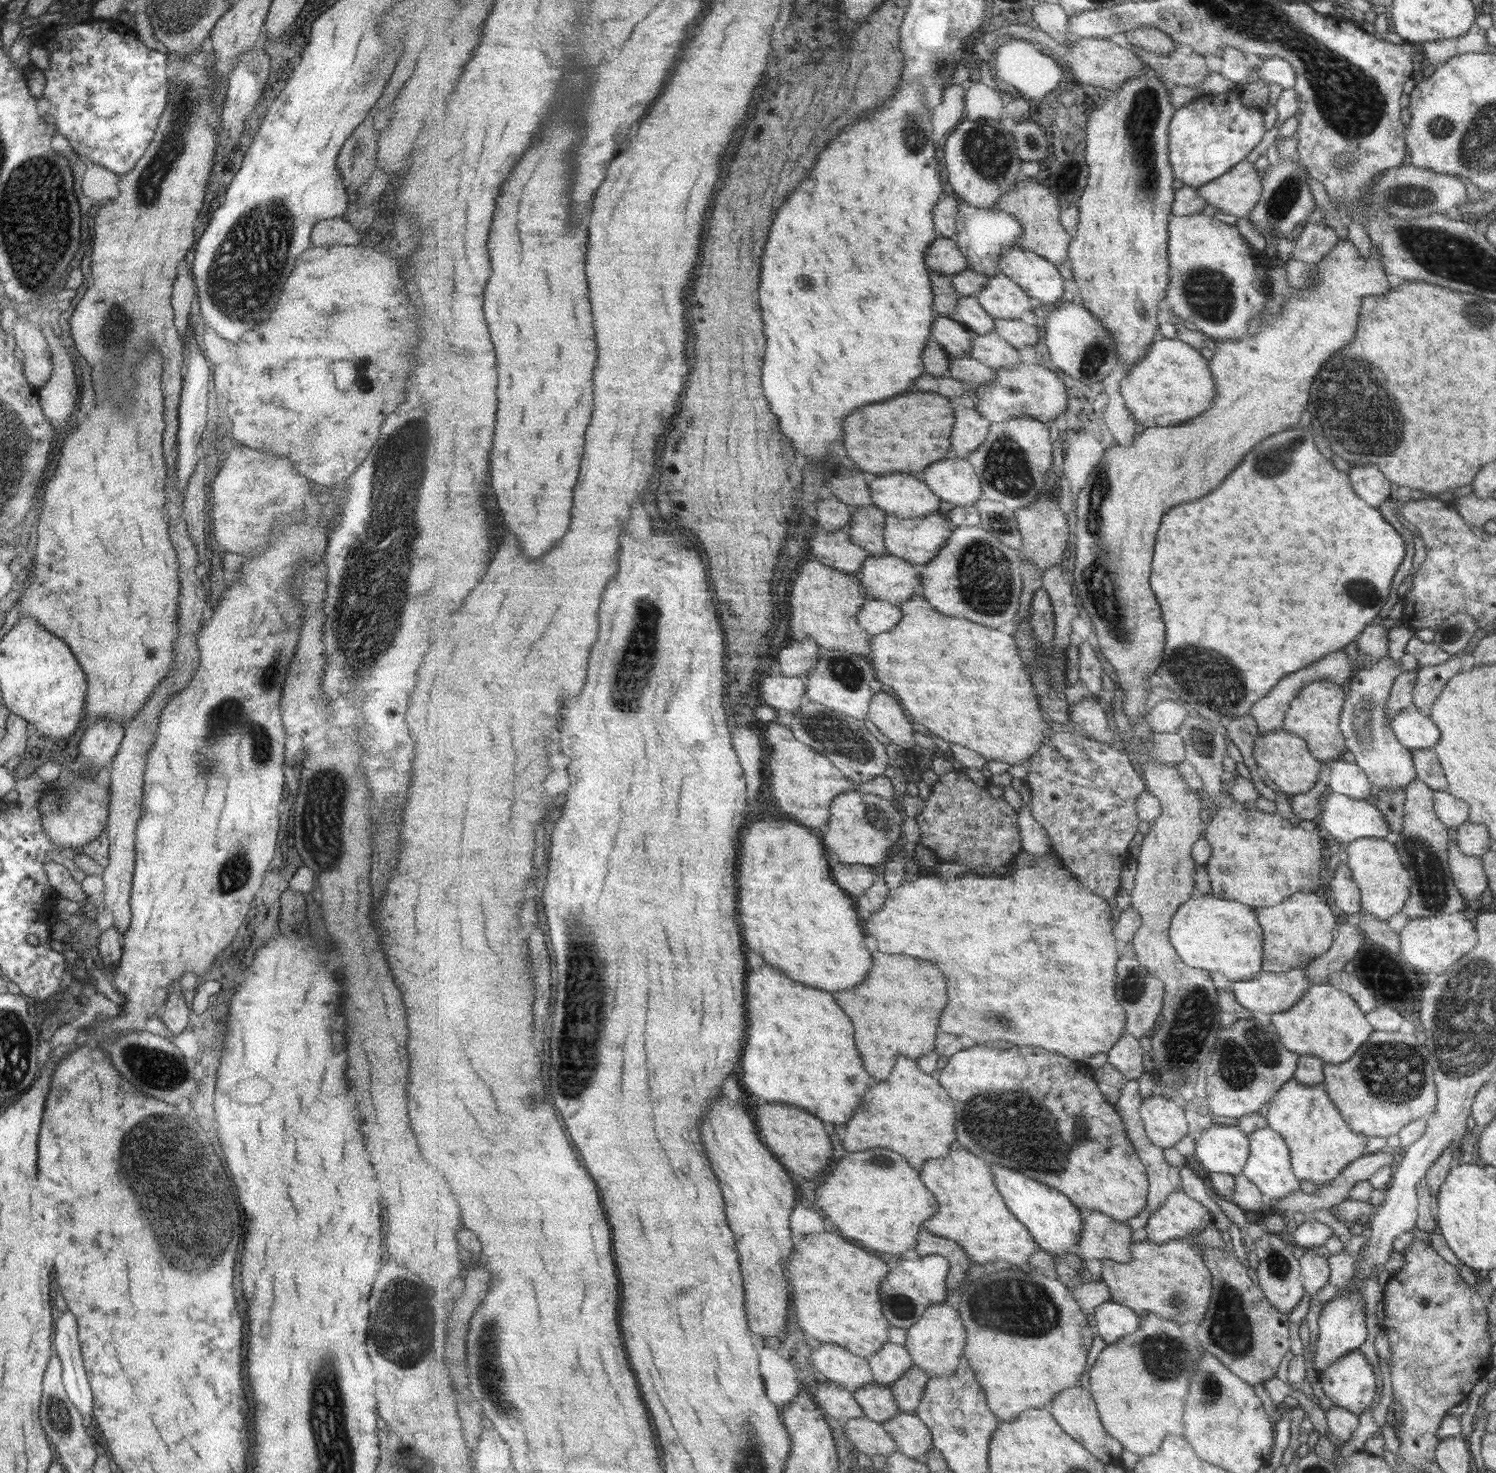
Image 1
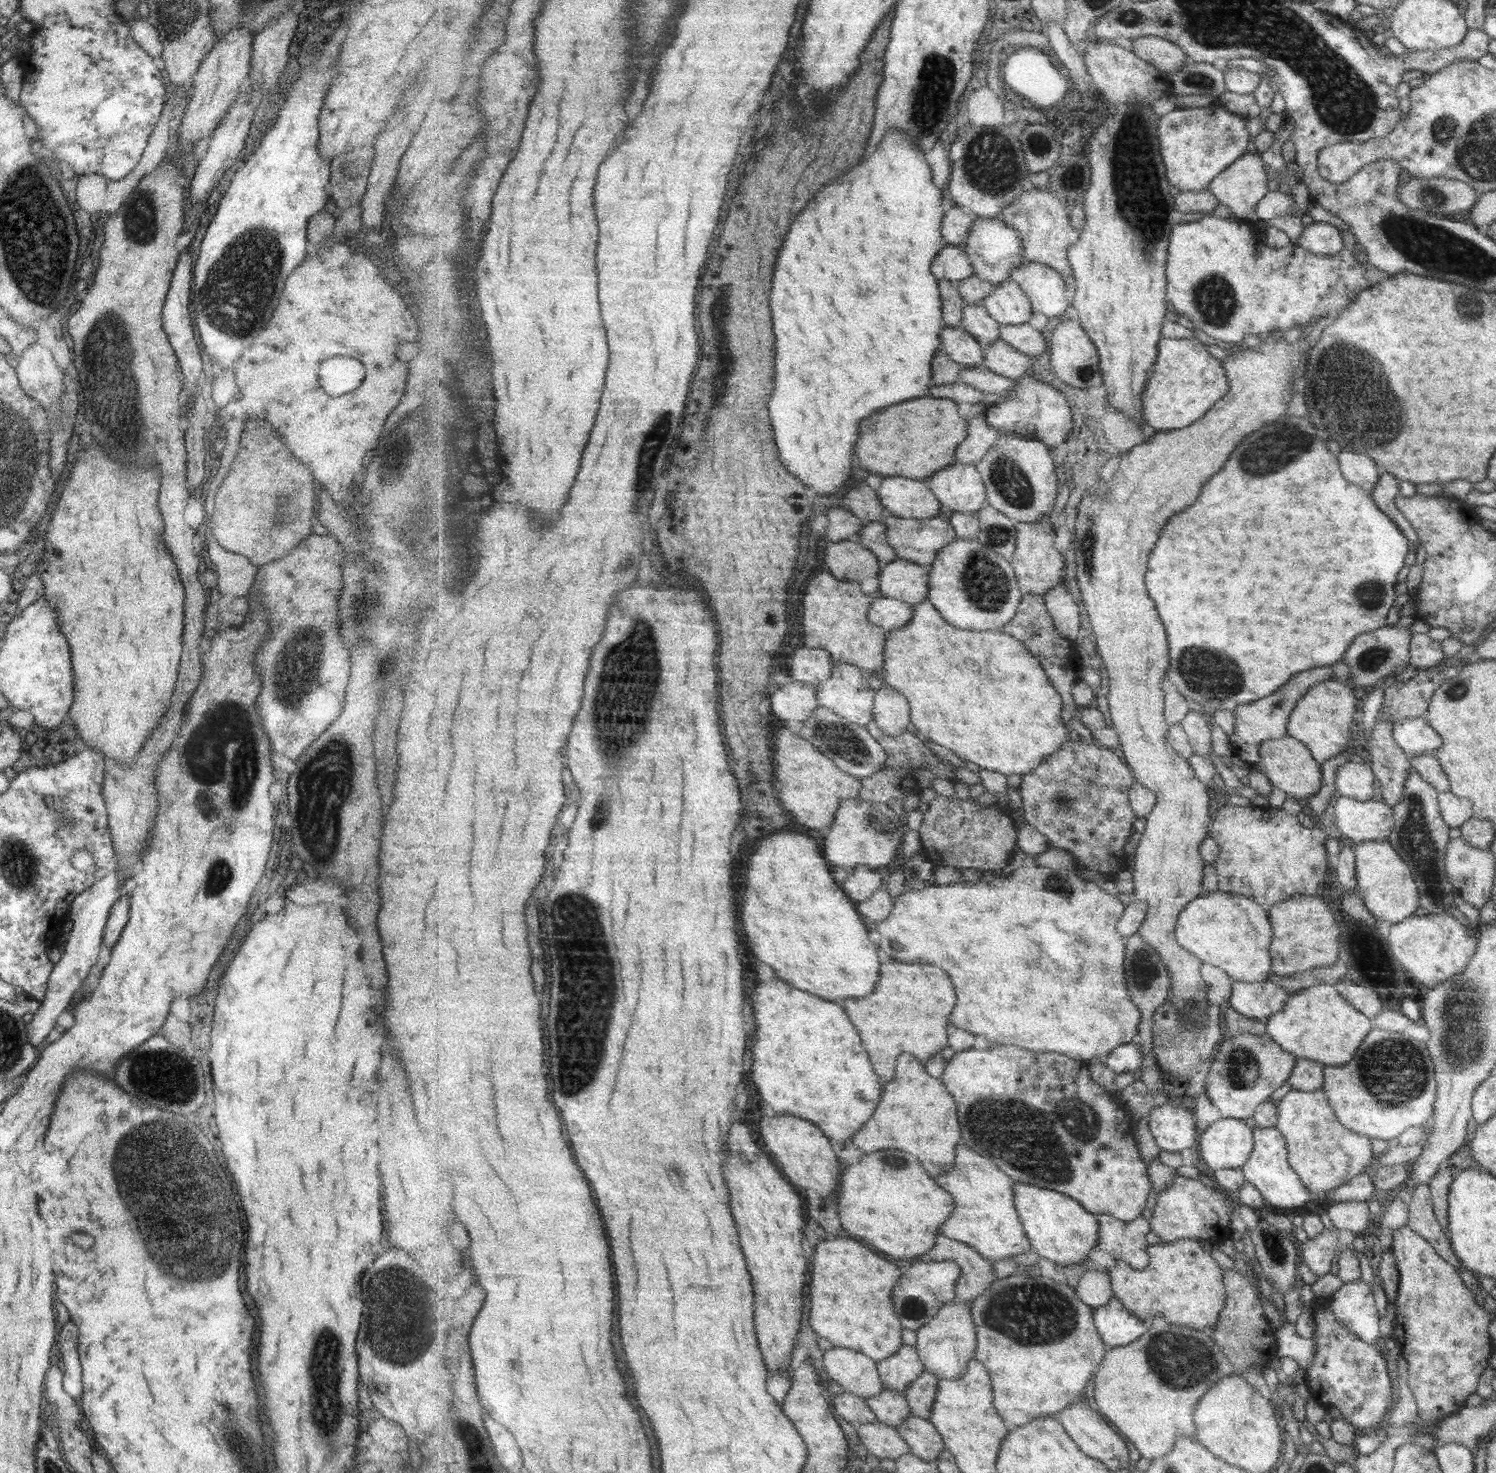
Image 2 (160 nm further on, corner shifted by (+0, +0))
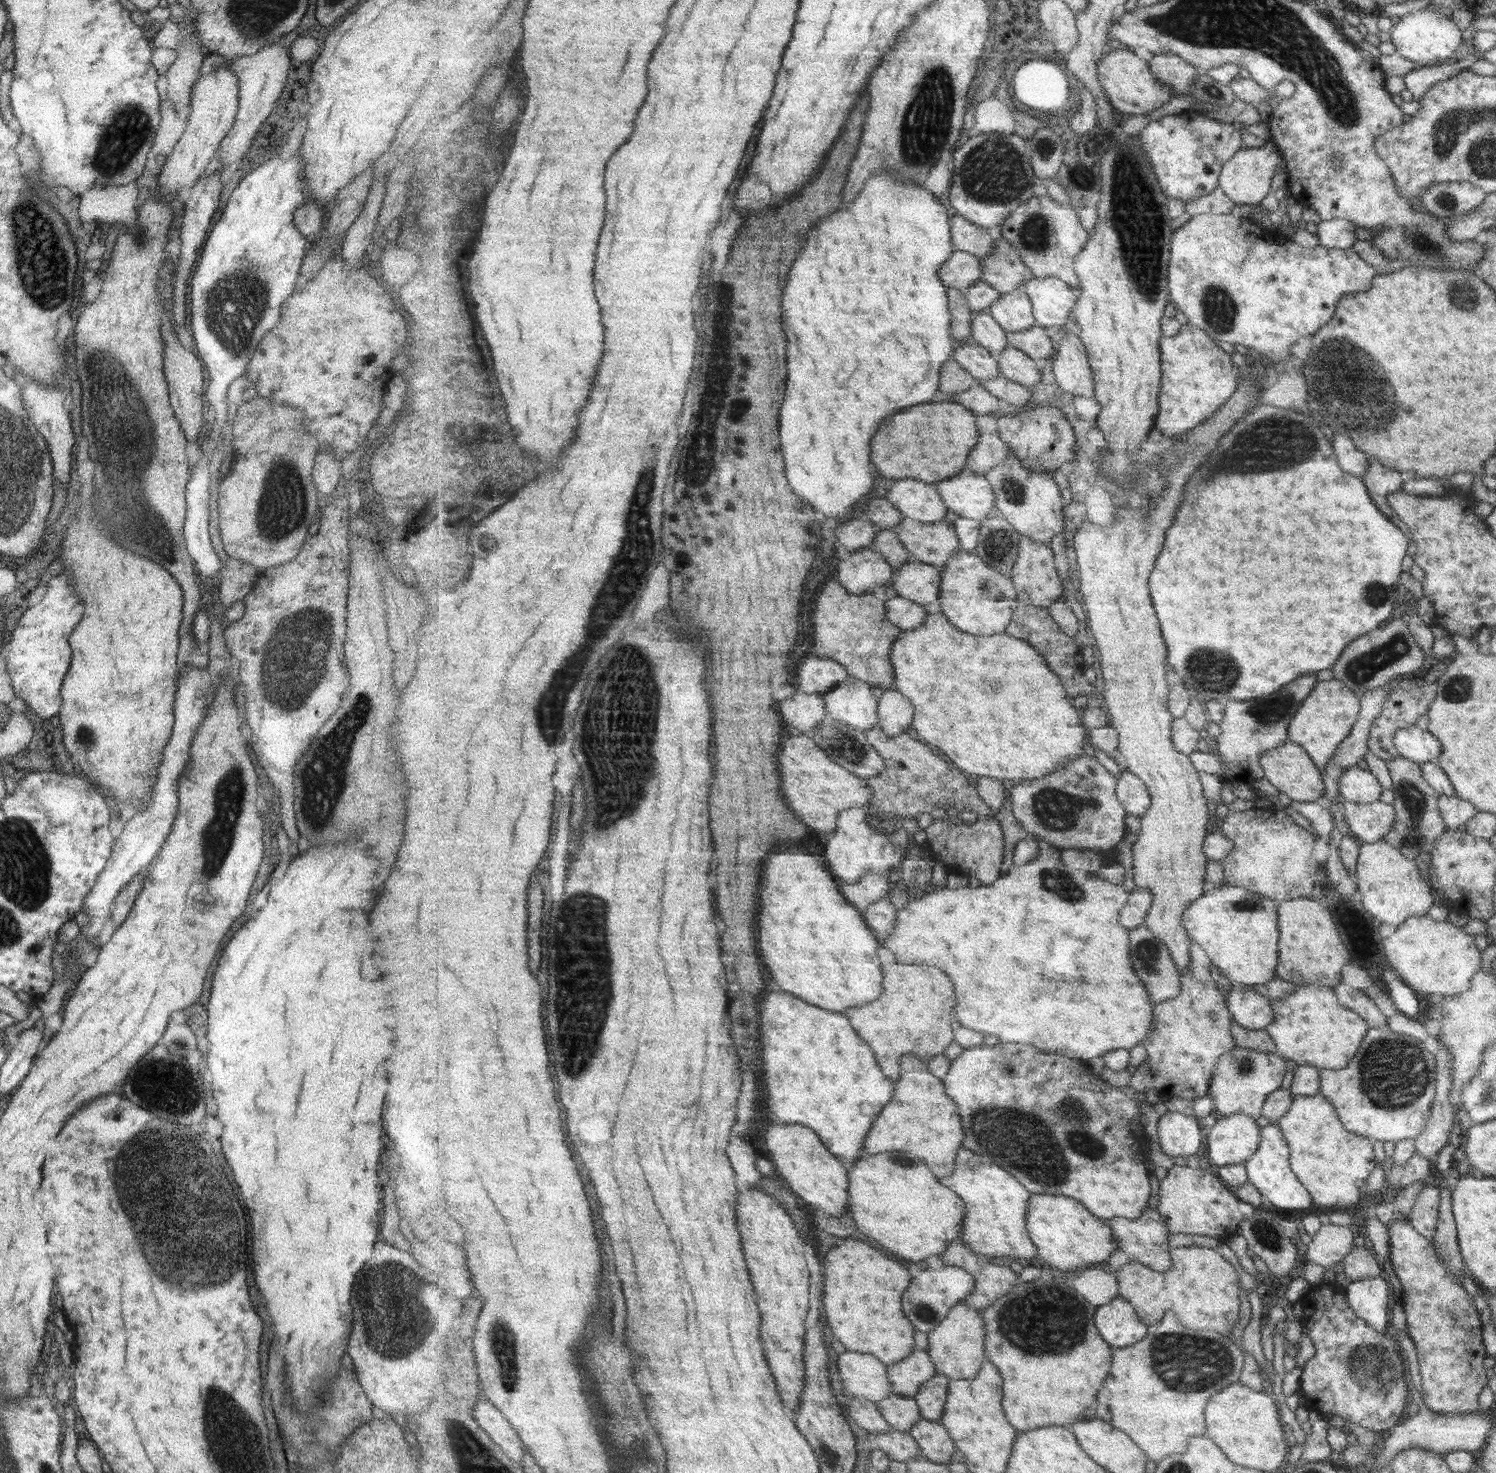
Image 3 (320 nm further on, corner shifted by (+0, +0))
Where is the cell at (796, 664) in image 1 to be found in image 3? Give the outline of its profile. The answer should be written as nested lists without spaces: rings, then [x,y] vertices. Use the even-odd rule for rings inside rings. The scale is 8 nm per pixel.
[[[807,656],[799,666],[799,690],[807,694],[825,694],[848,680],[849,676],[840,662]]]

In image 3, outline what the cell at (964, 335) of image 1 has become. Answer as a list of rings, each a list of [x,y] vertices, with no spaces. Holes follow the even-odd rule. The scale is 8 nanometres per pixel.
[[[973,337],[968,342],[957,344],[953,358],[982,383],[997,378],[1000,372],[998,358],[990,350],[981,346]]]

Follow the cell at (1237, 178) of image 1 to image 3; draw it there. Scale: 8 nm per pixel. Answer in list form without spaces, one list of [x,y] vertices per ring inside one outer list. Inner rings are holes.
[[[1246,148],[1229,158],[1220,174],[1219,188],[1234,204],[1259,205],[1269,190],[1279,154],[1269,148]]]

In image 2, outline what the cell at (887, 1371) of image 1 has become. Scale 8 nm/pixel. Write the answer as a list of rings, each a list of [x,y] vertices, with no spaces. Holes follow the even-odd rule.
[[[903,1345],[895,1356],[878,1363],[878,1370],[885,1388],[904,1394],[908,1386],[919,1378],[925,1369],[913,1345]]]

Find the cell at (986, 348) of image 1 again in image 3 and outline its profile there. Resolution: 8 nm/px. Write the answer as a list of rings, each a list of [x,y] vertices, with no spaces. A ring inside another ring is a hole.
[[[1008,346],[996,355],[1000,364],[1000,372],[1011,380],[1032,389],[1044,380],[1041,363],[1034,361],[1025,351]]]

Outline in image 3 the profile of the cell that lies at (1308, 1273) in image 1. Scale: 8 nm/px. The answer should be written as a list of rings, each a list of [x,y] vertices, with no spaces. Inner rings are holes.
[[[1327,1224],[1327,1226],[1321,1225],[1311,1237],[1311,1242],[1301,1248],[1307,1260],[1331,1269],[1337,1262],[1343,1260],[1353,1246],[1350,1228]]]

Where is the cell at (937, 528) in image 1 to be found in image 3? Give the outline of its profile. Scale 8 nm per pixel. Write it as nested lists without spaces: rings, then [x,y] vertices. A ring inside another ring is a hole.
[[[904,516],[895,532],[912,554],[911,560],[932,564],[942,572],[961,549],[955,526],[946,521],[928,523]]]

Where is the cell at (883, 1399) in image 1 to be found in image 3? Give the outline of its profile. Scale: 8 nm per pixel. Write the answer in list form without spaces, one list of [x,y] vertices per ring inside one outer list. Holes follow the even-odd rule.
[[[893,1392],[877,1404],[892,1428],[903,1432],[913,1428],[923,1417],[916,1399],[899,1393]]]

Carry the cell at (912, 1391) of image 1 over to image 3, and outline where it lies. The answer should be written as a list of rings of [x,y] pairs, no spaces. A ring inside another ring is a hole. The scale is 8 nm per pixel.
[[[937,1373],[931,1380],[924,1382],[914,1397],[920,1406],[922,1416],[933,1422],[941,1422],[948,1404],[948,1376]]]

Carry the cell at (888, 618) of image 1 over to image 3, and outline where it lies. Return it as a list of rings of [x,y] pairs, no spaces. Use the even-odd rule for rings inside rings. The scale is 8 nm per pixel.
[[[902,596],[885,599],[885,607],[889,622],[897,625],[903,632],[919,629],[929,614],[921,604]]]

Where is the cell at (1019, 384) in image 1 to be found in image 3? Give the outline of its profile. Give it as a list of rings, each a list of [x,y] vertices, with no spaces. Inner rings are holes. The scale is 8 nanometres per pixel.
[[[1051,404],[1024,408],[1013,417],[999,417],[997,430],[1011,451],[1031,470],[1066,470],[1066,465],[1075,458],[1077,442],[1074,426],[1061,409],[1051,407]]]

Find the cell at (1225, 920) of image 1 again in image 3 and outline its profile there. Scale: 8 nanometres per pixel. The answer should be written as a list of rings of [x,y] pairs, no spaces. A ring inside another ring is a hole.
[[[1223,886],[1192,902],[1184,916],[1188,935],[1205,950],[1212,964],[1229,981],[1241,982],[1247,988],[1264,985],[1275,976],[1278,964],[1277,920],[1275,904],[1256,892]]]

